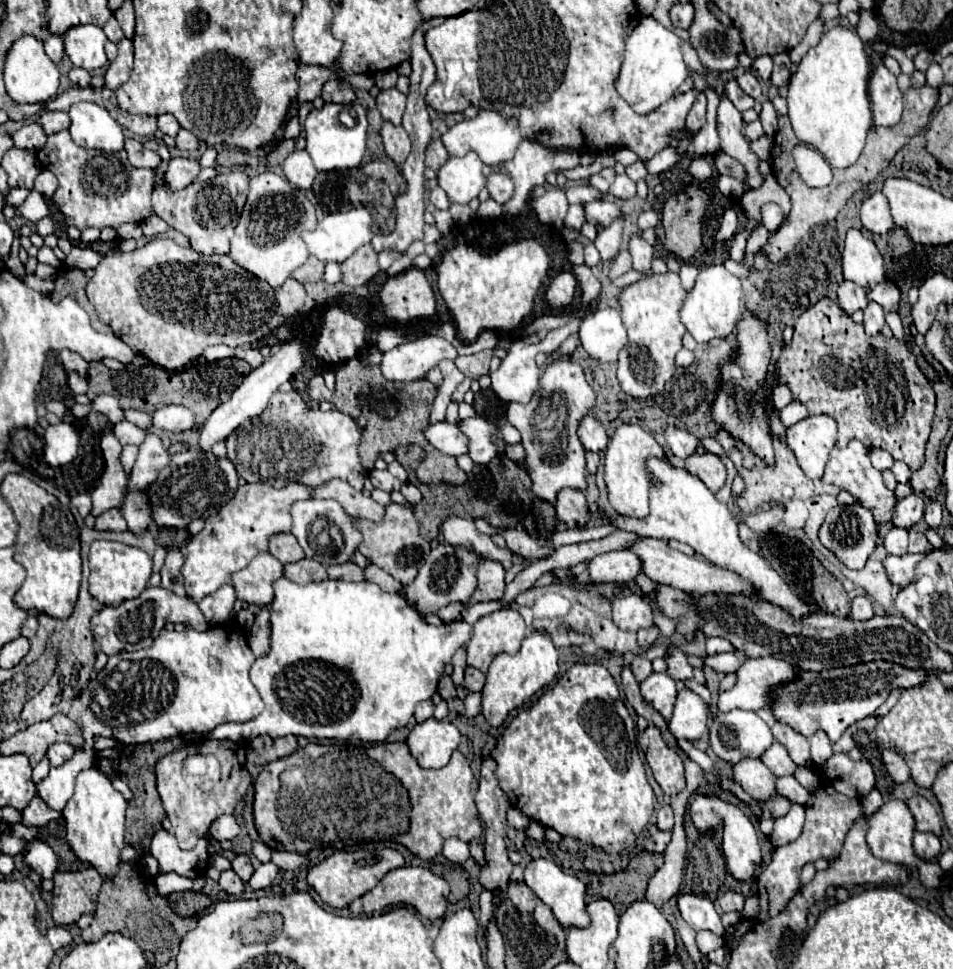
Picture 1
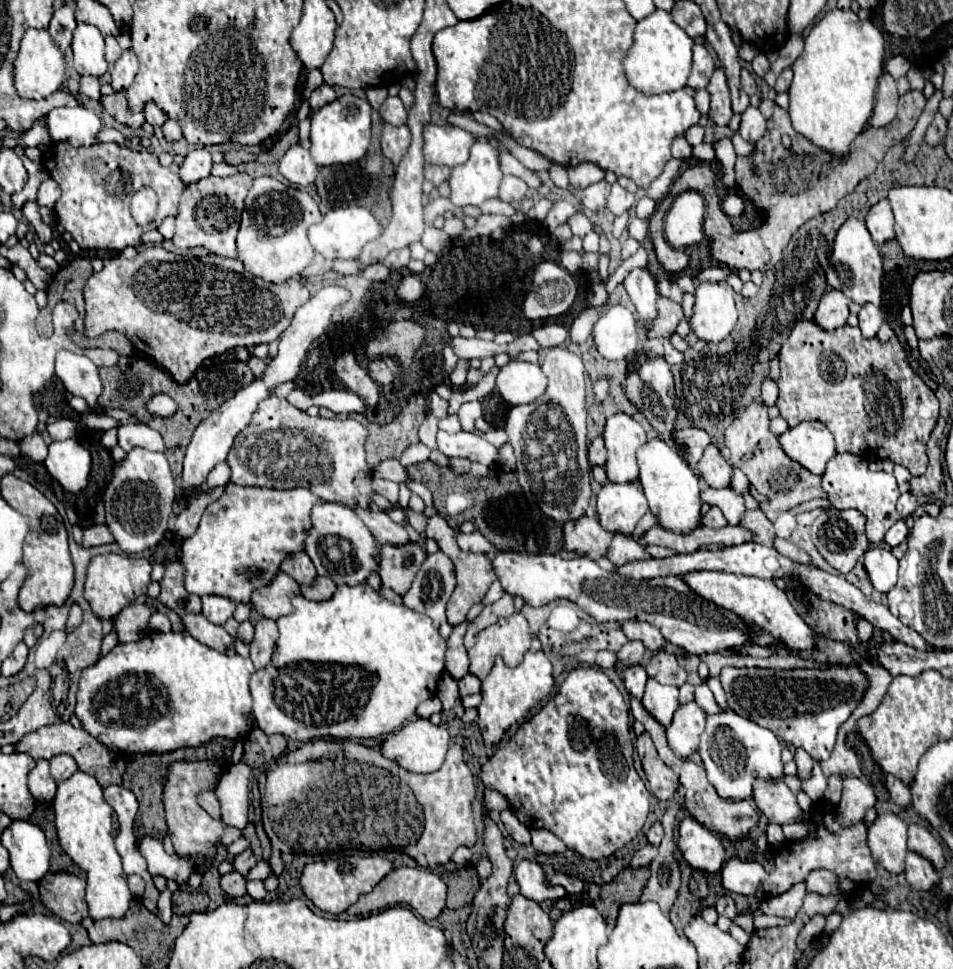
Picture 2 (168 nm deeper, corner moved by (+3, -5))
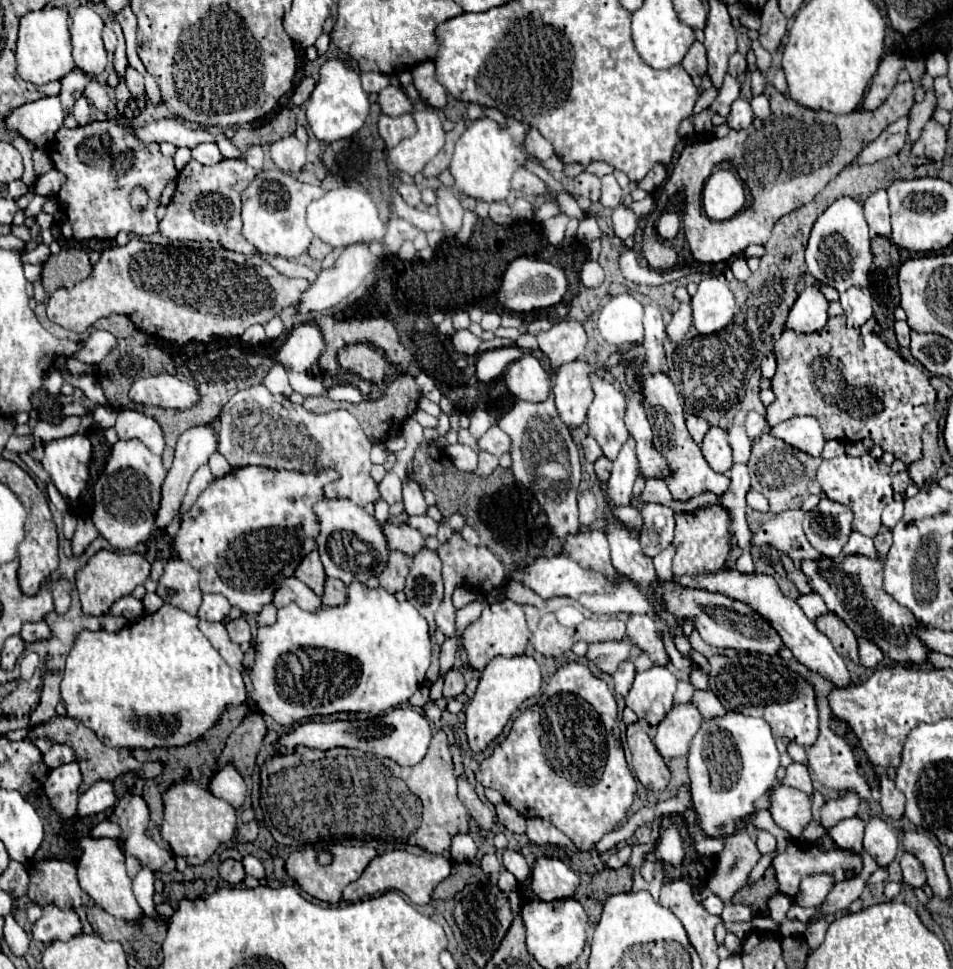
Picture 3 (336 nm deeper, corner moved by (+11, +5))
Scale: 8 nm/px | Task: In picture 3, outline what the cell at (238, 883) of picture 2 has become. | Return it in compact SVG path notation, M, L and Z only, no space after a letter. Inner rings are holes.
M228 859L220 865L220 877L224 881L228 881L230 885L238 885L244 881L246 873L244 873L244 867L240 861L234 861L234 859Z

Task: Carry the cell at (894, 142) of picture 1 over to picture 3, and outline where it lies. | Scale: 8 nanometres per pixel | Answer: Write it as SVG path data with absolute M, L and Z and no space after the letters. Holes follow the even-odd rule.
M898 83L888 101L876 111L852 111L848 115L832 115L826 111L810 111L796 105L786 95L778 93L772 85L764 89L764 95L770 99L770 107L774 117L764 121L756 119L752 127L734 131L722 139L712 139L708 143L696 143L684 147L678 163L674 165L668 181L660 187L660 195L656 199L656 211L648 217L644 229L644 257L648 265L656 271L668 271L678 263L678 253L672 247L666 247L660 235L654 229L654 219L662 213L664 205L670 203L674 197L682 201L682 217L686 229L686 241L696 261L704 263L722 263L730 257L740 255L750 243L766 245L770 239L770 231L774 223L792 213L794 209L810 203L844 167L848 167L864 145L872 143L890 123L898 121L900 117L908 115L914 105L914 83ZM746 139L748 139L748 153L746 153ZM774 143L774 145L772 145ZM780 159L780 171L778 171ZM720 161L732 161L734 167L744 169L746 183L754 195L754 203L750 209L734 215L726 221L714 221L704 213L702 207L702 185L710 177L712 169ZM728 245L728 247L720 247Z

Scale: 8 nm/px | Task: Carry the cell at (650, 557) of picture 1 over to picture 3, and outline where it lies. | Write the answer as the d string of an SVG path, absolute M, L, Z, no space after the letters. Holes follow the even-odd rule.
M720 569L720 571L712 571L712 573L696 573L696 575L688 575L684 577L684 585L686 587L694 587L694 589L704 589L704 591L716 591L722 593L726 597L732 597L736 601L744 601L750 609L756 609L756 613L760 613L774 629L776 633L780 633L780 639L784 641L784 645L792 651L792 655L804 663L808 669L822 673L824 677L828 677L836 687L848 687L852 685L850 673L846 669L844 659L834 651L832 643L828 641L828 637L824 637L814 621L810 621L804 611L798 607L796 601L788 599L776 579L772 575L766 573L742 573L738 569Z

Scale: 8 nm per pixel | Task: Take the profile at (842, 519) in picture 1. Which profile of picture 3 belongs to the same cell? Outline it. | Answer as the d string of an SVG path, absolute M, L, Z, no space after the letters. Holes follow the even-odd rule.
M820 499L806 515L804 533L824 557L838 557L852 533L852 511L836 501Z

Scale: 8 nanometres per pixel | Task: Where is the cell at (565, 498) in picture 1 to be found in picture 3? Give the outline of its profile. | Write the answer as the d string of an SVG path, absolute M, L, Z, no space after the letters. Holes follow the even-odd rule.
M580 529L570 533L564 539L564 553L576 559L580 565L604 573L606 577L616 579L618 573L610 563L610 545L602 531L598 529Z

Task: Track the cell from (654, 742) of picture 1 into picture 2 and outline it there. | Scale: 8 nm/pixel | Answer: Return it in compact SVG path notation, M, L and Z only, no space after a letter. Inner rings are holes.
M642 733L636 739L636 751L642 757L642 767L646 771L646 779L650 783L650 791L660 801L668 801L678 791L678 775L658 757L656 747L648 733Z

